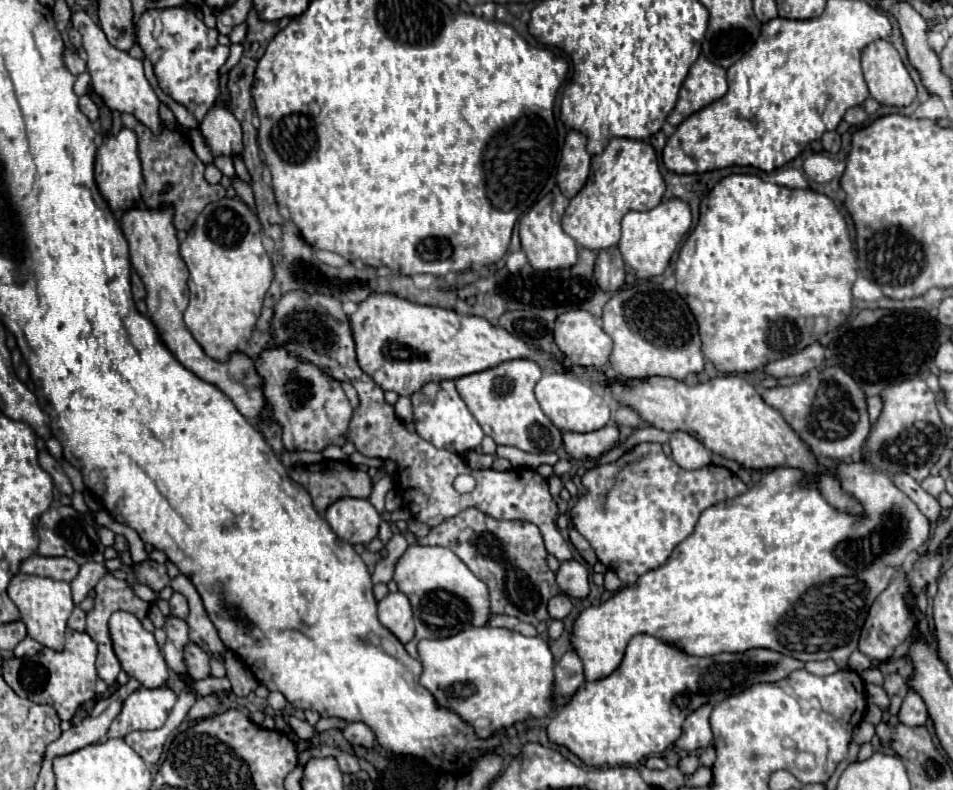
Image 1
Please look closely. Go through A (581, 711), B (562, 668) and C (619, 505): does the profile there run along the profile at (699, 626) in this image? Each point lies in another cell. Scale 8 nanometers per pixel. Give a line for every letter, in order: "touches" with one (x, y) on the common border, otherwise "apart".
A: touches (691, 654)
B: touches (581, 661)
C: touches (686, 537)

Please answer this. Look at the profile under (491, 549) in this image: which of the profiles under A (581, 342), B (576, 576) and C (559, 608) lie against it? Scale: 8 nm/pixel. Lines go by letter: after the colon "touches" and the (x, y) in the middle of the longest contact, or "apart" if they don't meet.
A: apart
B: touches (556, 583)
C: touches (547, 605)

